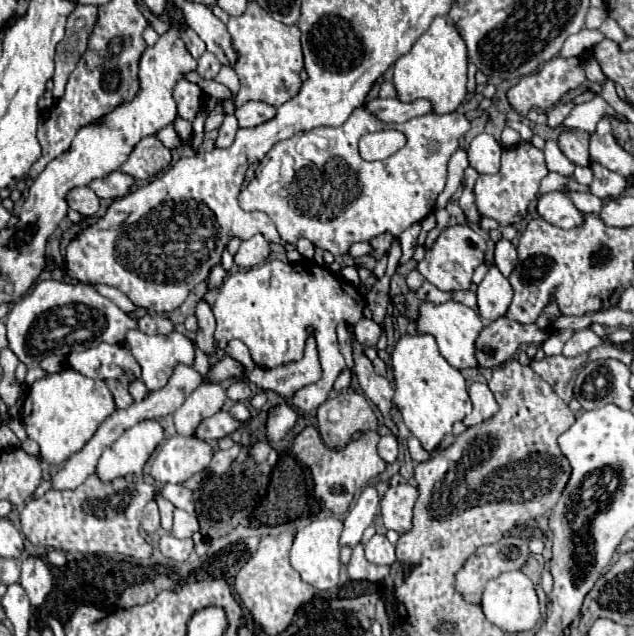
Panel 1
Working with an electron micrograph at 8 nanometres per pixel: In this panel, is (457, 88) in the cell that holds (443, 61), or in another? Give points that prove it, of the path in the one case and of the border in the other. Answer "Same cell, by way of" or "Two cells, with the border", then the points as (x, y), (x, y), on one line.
Same cell, by way of (450, 74)

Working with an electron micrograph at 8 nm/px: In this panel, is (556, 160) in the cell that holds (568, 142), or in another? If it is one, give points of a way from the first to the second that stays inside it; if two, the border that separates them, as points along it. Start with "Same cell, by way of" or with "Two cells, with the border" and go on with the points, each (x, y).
Two cells, with the border (557, 142), (561, 152), (576, 165)

